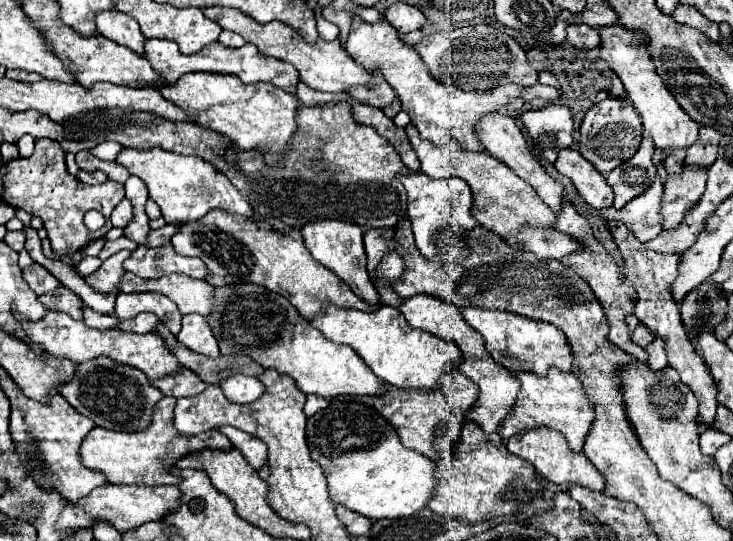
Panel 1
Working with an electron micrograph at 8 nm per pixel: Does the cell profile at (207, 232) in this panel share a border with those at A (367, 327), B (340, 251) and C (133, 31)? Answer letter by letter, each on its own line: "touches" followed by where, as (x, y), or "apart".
A: touches (346, 308)
B: touches (333, 272)
C: apart

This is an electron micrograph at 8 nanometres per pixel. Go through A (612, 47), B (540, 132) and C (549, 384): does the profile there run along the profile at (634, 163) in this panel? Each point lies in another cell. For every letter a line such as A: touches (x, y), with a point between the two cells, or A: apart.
A: touches (650, 139)
B: apart
C: apart

